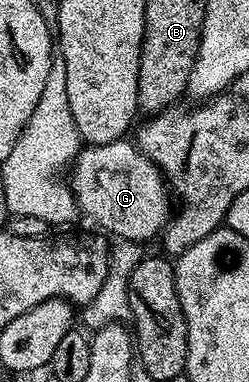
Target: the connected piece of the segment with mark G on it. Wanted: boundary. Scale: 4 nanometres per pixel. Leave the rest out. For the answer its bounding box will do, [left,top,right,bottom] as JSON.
[71,138,171,241]

